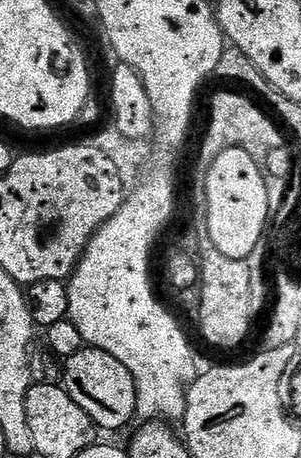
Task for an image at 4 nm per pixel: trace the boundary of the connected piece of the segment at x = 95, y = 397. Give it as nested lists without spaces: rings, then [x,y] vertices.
[[[82,348],[75,352],[75,356],[64,359],[65,379],[63,385],[65,391],[91,416],[94,427],[105,430],[121,430],[129,421],[134,421],[137,412],[137,393],[135,392],[135,380],[115,356],[107,356],[107,352]]]

